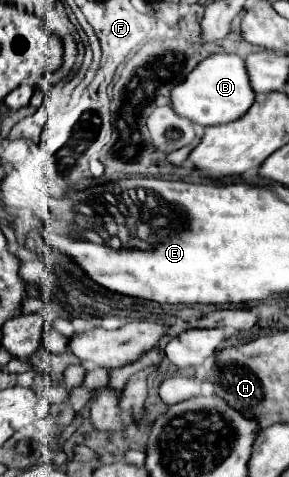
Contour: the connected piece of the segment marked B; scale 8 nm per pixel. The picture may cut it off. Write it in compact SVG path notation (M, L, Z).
M216 53L196 65L188 77L172 89L172 109L176 115L186 117L198 125L222 125L238 119L254 103L244 61L238 55Z

